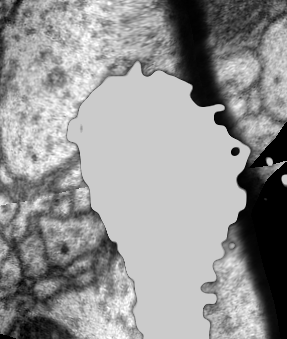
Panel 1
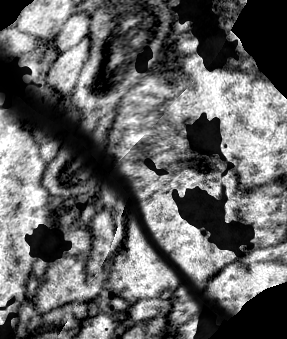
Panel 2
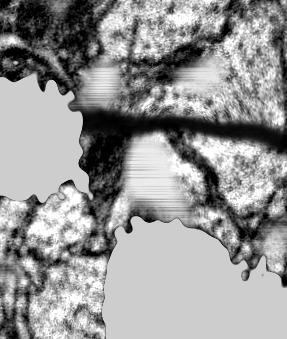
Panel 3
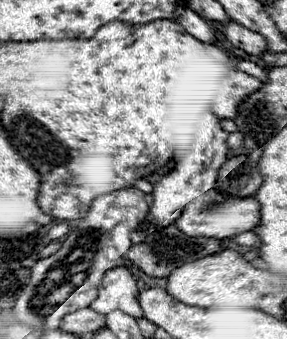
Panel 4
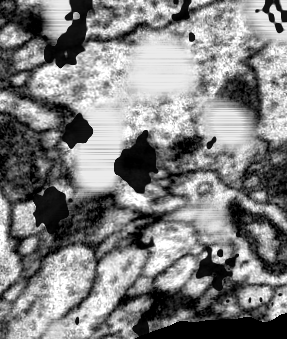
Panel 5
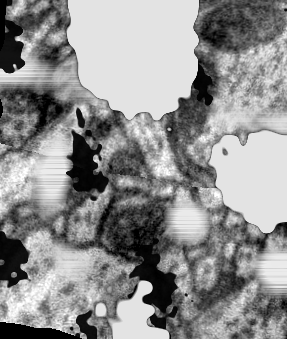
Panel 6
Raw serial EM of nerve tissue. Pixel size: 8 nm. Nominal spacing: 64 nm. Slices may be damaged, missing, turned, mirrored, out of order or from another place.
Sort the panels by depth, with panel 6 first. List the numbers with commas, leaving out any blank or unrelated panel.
6, 5, 4, 3, 2, 1

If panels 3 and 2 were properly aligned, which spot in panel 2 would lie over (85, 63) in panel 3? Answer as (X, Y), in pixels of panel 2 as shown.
(182, 51)

